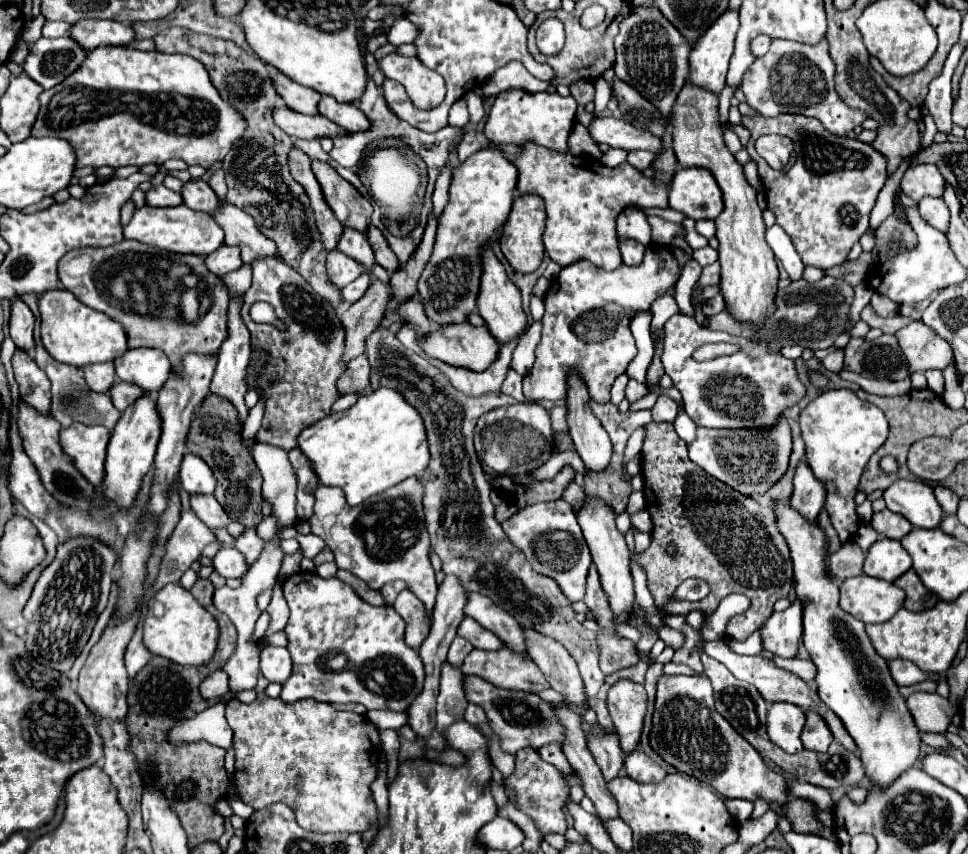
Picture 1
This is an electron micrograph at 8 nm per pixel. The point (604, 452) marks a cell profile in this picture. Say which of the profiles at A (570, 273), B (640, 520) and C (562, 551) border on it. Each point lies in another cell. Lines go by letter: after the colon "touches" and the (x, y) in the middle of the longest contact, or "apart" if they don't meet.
A: touches (579, 380)
B: apart
C: apart

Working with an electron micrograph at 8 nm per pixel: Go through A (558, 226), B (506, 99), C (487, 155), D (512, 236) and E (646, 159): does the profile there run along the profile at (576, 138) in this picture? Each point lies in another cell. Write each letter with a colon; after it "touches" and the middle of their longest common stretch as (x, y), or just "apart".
A: touches (585, 155)
B: touches (568, 136)
C: apart
D: apart
E: apart

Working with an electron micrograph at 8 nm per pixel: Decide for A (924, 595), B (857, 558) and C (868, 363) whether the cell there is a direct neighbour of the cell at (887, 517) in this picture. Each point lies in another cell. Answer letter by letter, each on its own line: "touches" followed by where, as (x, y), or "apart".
A: apart
B: apart
C: apart

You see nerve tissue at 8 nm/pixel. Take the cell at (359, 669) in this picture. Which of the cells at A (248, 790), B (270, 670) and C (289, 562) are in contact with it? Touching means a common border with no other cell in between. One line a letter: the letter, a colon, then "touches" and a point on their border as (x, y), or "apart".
A: touches (305, 698)
B: touches (292, 664)
C: touches (291, 575)

